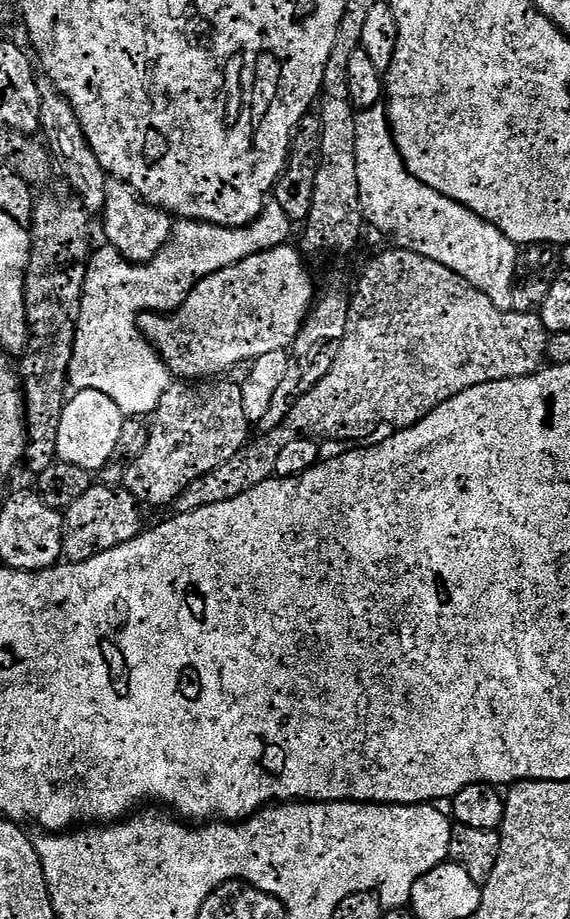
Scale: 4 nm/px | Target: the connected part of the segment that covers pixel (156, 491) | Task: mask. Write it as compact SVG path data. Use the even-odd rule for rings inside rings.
M208 378L203 382L172 382L154 411L156 427L140 457L124 472L122 486L141 505L175 505L177 498L192 482L210 474L222 462L249 443L250 421L243 406L243 390L230 378Z

